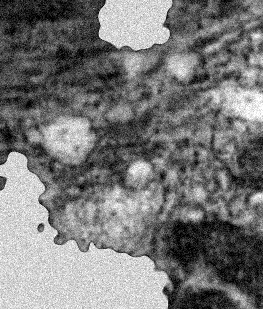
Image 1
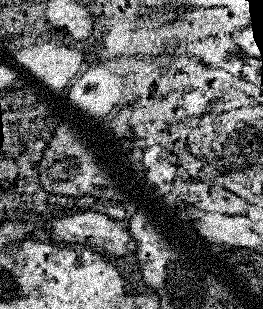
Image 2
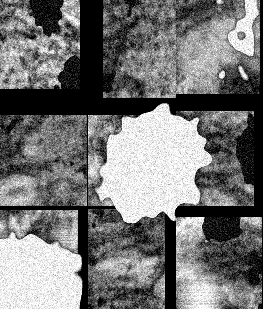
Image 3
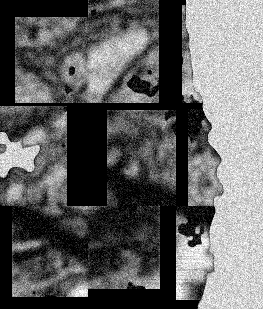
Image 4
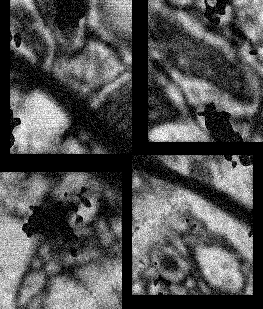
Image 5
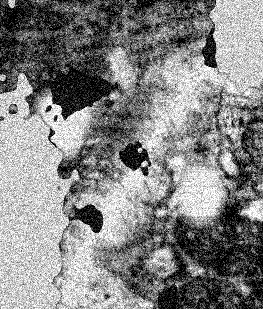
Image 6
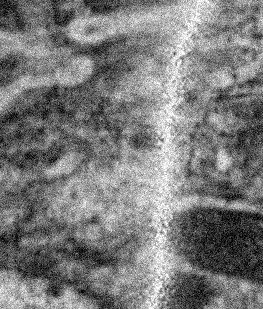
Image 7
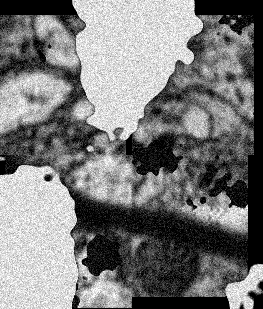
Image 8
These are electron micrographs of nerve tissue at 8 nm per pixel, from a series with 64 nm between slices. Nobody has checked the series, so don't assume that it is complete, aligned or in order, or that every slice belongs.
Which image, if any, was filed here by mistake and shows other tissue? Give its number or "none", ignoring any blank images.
5

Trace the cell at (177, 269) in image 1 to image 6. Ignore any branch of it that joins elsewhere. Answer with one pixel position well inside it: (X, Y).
(161, 263)

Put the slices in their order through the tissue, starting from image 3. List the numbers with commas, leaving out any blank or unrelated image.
3, 2, 8, 7, 4, 6, 1

